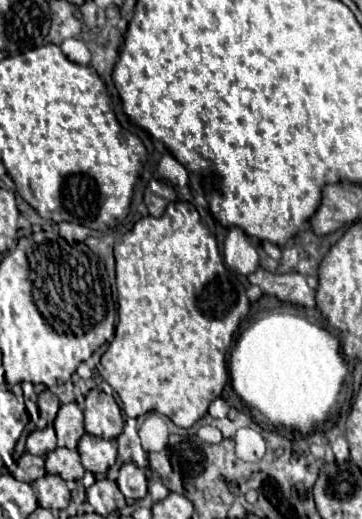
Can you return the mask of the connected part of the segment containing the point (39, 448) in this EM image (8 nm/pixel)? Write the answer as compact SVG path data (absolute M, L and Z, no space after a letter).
M54 422L53 425L44 429L35 429L26 440L26 451L35 456L47 456L57 448L57 436L55 436Z

